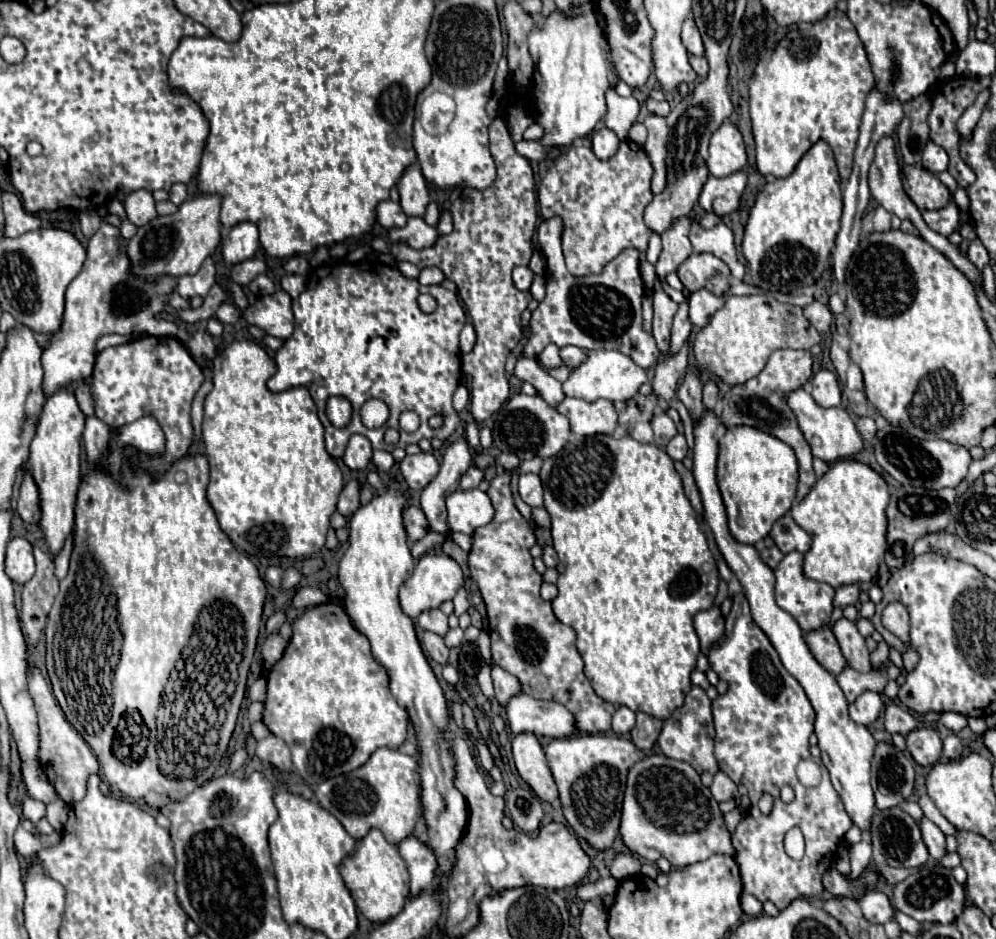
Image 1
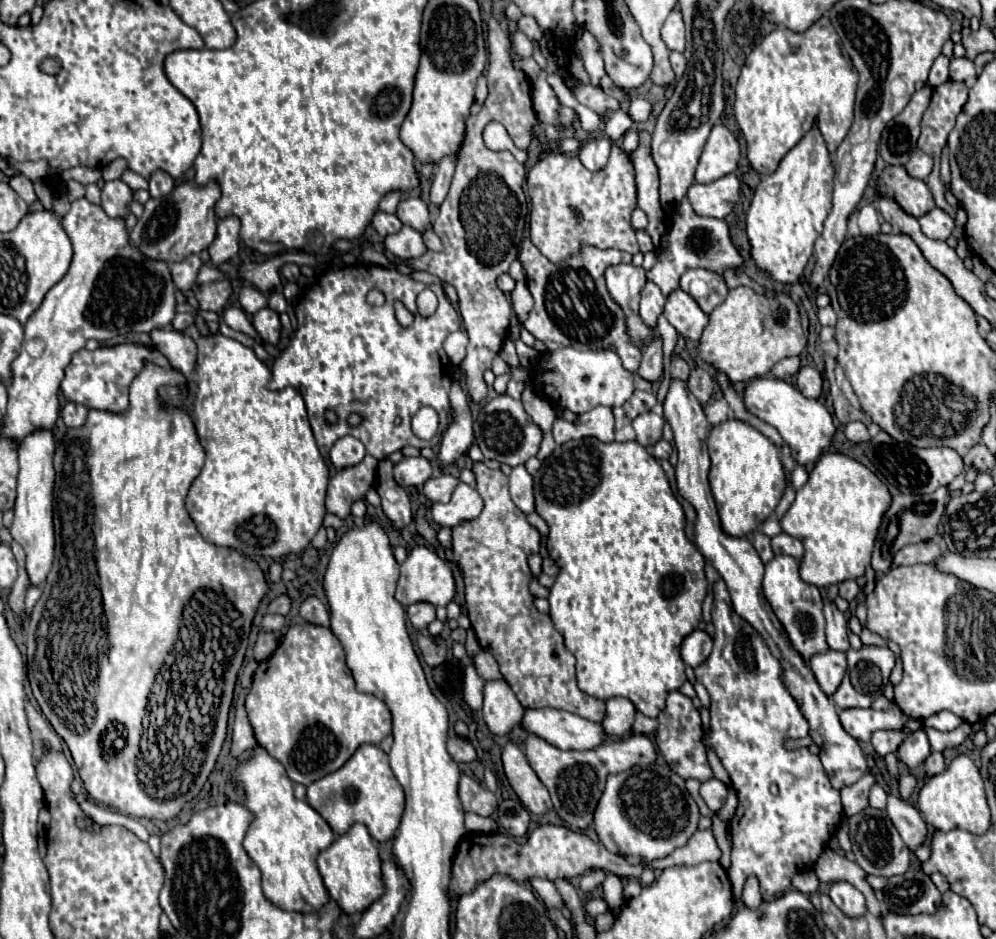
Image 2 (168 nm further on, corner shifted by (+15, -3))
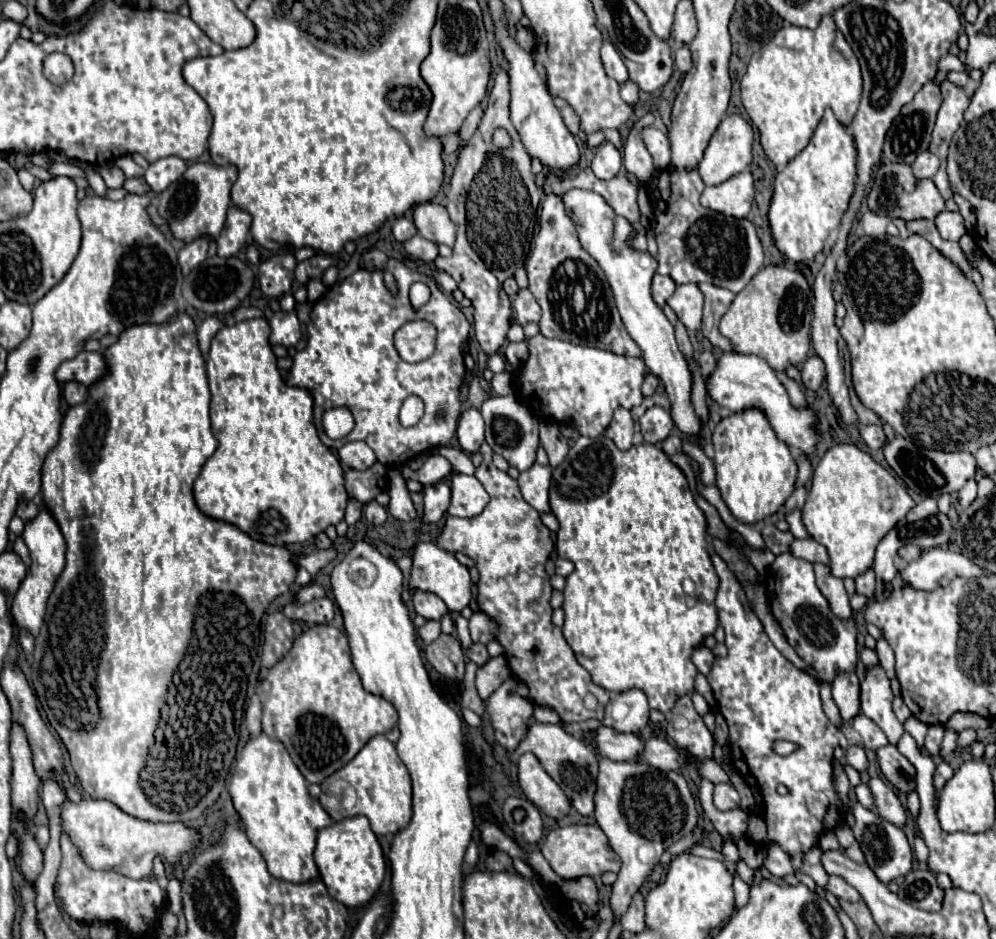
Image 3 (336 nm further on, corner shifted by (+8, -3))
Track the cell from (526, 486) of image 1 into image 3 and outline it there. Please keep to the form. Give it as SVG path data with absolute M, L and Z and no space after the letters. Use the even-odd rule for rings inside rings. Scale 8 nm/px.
M535 463L531 469L519 475L519 489L523 499L537 509L539 513L549 513L549 483L551 483L551 469Z

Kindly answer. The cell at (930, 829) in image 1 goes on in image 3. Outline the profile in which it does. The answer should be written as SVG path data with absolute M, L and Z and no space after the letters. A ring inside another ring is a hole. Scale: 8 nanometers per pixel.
M873 777L869 781L869 787L875 797L875 805L877 805L875 811L879 811L879 815L885 817L887 821L891 821L899 827L905 827L907 825L907 811L901 805L901 801L897 799L897 795L893 793L893 789L879 777Z

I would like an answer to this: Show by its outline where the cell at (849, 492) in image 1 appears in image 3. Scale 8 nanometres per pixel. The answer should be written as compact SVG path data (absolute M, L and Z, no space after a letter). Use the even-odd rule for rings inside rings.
M835 445L813 471L811 489L801 509L807 533L825 545L831 575L845 579L865 573L873 565L875 547L889 529L903 519L915 501L869 453L855 445Z

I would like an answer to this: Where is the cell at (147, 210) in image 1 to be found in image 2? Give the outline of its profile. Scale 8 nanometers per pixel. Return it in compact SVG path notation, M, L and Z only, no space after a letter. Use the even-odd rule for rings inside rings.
M116 179L116 181L106 181L102 187L102 209L110 217L124 217L128 213L126 205L132 201L132 189Z

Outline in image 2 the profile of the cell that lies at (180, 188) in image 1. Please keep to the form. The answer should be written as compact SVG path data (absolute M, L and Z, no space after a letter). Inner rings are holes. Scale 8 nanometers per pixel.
M154 171L152 175L150 175L150 179L148 179L148 193L152 195L152 197L164 197L164 195L168 195L172 189L174 189L174 185L176 185L176 181L166 173L166 171Z

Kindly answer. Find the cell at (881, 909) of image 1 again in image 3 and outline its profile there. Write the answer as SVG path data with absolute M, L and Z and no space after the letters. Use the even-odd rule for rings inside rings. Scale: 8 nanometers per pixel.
M829 877L827 889L837 897L837 899L845 899L845 901L861 901L861 895L855 887L851 887L847 881L843 881L843 877Z

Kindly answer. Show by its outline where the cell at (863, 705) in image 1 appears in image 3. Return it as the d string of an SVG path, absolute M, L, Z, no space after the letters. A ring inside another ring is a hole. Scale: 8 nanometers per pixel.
M859 713L859 715L851 721L851 725L853 725L853 729L861 735L863 745L865 745L867 749L871 749L871 751L877 751L879 747L883 747L883 745L889 743L887 737L885 737L885 733L883 733L869 717L865 717L863 713Z

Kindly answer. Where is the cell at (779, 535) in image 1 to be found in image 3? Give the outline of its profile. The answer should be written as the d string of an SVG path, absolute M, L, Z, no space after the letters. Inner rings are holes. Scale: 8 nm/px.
M793 539L791 549L789 549L795 557L801 557L809 563L827 563L827 551L823 545L819 545L813 539Z

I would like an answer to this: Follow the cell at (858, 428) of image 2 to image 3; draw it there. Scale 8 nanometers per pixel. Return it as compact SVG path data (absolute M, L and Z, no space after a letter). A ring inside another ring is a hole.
M879 425L859 427L859 433L861 433L861 437L863 437L863 441L867 443L869 449L881 449L883 443L885 443L885 433L883 433L883 429Z

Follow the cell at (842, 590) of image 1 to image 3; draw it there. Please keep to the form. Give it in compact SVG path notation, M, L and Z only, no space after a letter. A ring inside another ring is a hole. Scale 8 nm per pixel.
M867 569L863 575L859 575L855 579L855 585L857 585L857 593L873 599L873 593L876 589L876 577L873 573L873 569Z

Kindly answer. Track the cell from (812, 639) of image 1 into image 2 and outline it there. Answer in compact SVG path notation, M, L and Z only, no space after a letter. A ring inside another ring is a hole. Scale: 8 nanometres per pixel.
M840 651L820 653L820 655L812 657L812 661L808 665L814 671L814 677L816 677L820 689L828 697L832 697L836 693L836 689L840 687L842 677L846 673L846 655Z

